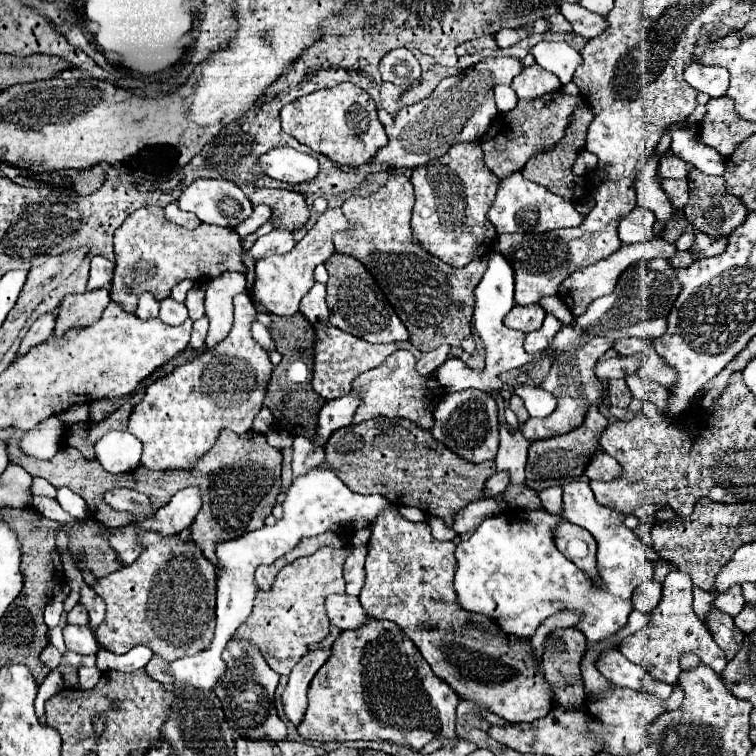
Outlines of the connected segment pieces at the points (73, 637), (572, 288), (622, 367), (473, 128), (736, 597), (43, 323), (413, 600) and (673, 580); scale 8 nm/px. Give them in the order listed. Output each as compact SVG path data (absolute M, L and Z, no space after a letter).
M67 624L63 628L63 638L65 638L67 650L73 650L73 652L83 654L83 656L95 656L97 650L99 650L99 644L97 644L89 626Z
M653 238L649 242L641 242L641 244L623 244L615 254L587 266L587 268L581 268L581 270L575 270L561 286L559 286L559 298L567 304L567 308L571 310L571 314L575 316L581 316L585 314L587 306L595 300L595 298L601 298L601 296L607 296L615 290L615 284L619 280L619 274L625 272L629 266L641 262L641 260L649 260L649 258L671 258L677 254L677 248L675 244L669 244L665 242L663 238Z
M641 354L625 356L625 358L609 358L599 360L595 364L595 376L597 380L613 380L613 378L625 378L631 372L637 372L641 366Z
M487 56L461 74L443 78L427 98L417 104L403 106L397 112L393 124L385 126L389 142L377 150L371 164L387 164L395 170L413 170L425 166L433 158L443 156L453 144L479 142L497 116L493 88L499 84L511 84L513 78L523 70L525 66L519 58Z
M741 586L729 588L725 594L717 596L717 600L715 600L715 608L729 614L729 616L737 616L741 612L743 604L745 604L745 598L741 594Z
M55 310L55 312L45 312L45 314L41 314L41 316L31 324L27 336L23 338L23 342L21 342L21 346L19 346L17 356L25 354L29 348L33 348L33 346L37 346L39 342L47 340L47 338L51 336L51 332L53 332L55 320L57 320L57 310Z
M397 508L385 510L373 522L373 534L367 544L367 582L361 590L361 604L369 618L391 620L413 640L423 658L429 662L431 670L451 686L451 690L461 698L473 702L477 714L487 712L505 718L507 722L533 722L553 708L555 686L545 680L545 674L539 670L539 656L535 654L531 640L515 638L505 634L497 622L485 614L467 612L461 608L453 588L453 576L457 570L455 544L439 542L433 538L431 528L425 522L405 520Z
M671 570L667 574L667 578L663 580L663 598L659 606L653 610L653 614L649 616L649 622L653 626L645 626L637 634L627 636L619 644L619 652L627 660L643 666L653 678L667 682L667 684L675 684L681 674L681 668L679 668L681 652L697 654L701 662L713 668L715 672L725 670L727 660L725 660L723 650L715 644L707 626L693 612L693 582L689 574L681 574L679 570Z

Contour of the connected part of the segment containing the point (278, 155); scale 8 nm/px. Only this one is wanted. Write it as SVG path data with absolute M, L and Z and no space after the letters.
M277 146L265 152L255 164L261 168L263 174L287 182L291 186L313 180L319 170L317 158L297 152L291 146Z

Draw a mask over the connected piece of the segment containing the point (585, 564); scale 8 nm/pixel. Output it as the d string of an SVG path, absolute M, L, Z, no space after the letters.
M563 518L557 524L557 530L553 534L555 546L561 550L565 558L575 562L595 584L601 584L601 576L597 574L597 540L581 526L565 522Z

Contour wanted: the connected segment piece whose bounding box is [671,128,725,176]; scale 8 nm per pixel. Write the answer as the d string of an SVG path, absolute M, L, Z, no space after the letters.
M679 128L671 132L671 150L685 162L693 164L705 174L723 176L725 172L725 158L717 154L717 150L711 150L711 146L705 146L701 142L701 136L695 128Z

